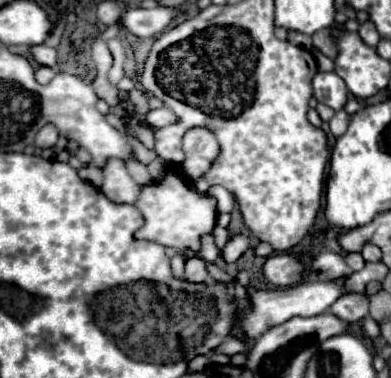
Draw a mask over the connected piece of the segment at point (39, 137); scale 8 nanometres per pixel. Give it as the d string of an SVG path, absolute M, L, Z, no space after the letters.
M44 126L42 130L38 130L34 144L38 148L54 148L56 140L58 140L58 128L56 126Z

